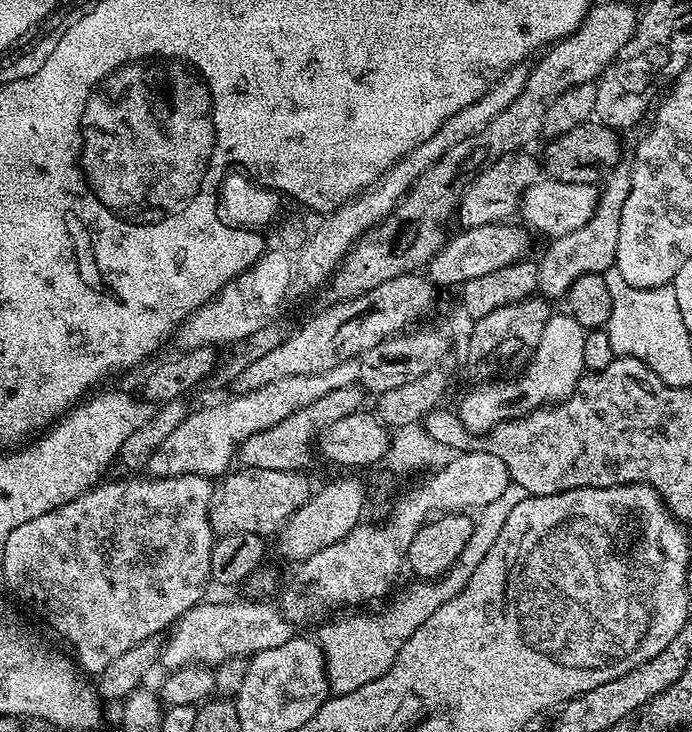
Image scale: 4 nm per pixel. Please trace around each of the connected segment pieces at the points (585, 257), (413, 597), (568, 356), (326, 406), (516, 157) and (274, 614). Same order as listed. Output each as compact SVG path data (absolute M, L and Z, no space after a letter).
M621 162L604 177L599 189L598 206L586 222L586 226L578 226L578 230L570 230L570 234L557 236L544 252L544 257L536 264L538 274L539 295L555 302L556 299L567 297L570 286L582 278L582 274L605 273L616 263L618 250L618 234L622 222L622 206L626 206L626 198L630 196L630 178L632 177L629 165Z
M508 483L506 490L494 498L494 502L479 509L472 525L470 542L466 542L466 550L462 550L458 562L454 562L454 566L450 566L450 570L446 570L440 579L416 582L409 592L401 594L400 601L393 608L385 612L376 612L373 616L352 616L337 624L322 625L318 643L324 651L329 693L332 696L345 696L358 690L358 686L366 686L366 682L382 678L382 674L394 666L394 658L398 658L398 650L406 646L410 634L414 634L414 630L418 630L418 626L422 626L422 622L426 622L426 618L430 618L430 614L434 614L442 602L450 602L450 598L462 594L466 582L470 582L470 574L474 574L474 570L478 570L478 562L486 558L486 550L498 542L498 533L502 531L506 518L510 518L514 506L526 499L529 499L529 494L522 490L522 486Z
M570 315L551 316L546 322L546 330L542 330L542 342L538 342L530 359L523 365L524 373L514 377L513 380L501 379L499 382L477 383L480 385L473 392L466 393L464 401L458 405L462 422L471 432L483 434L502 422L516 420L535 408L558 404L567 398L586 372L582 362L585 331L585 328L574 322Z
M342 386L342 390L330 390L330 394L310 402L310 406L302 410L294 410L290 418L282 418L282 422L270 426L270 430L262 430L246 438L246 442L240 444L239 463L243 467L258 470L286 470L287 472L308 470L312 464L312 448L314 452L314 445L320 433L326 426L330 426L332 419L346 418L350 414L361 411L365 407L364 399L366 393L359 386Z
M521 150L506 154L495 160L489 168L483 168L472 179L471 184L465 188L463 196L460 197L458 205L461 229L498 224L517 215L524 191L534 186L542 176L541 161L537 157L535 160L530 153L531 151Z
M243 598L244 600L228 600L225 604L208 604L209 602L197 602L186 614L182 614L171 625L166 639L160 650L159 667L164 670L185 668L191 664L203 664L205 666L224 666L229 662L236 662L239 656L251 658L262 650L270 650L282 646L294 634L294 625L284 617L275 603L265 602L260 598Z

